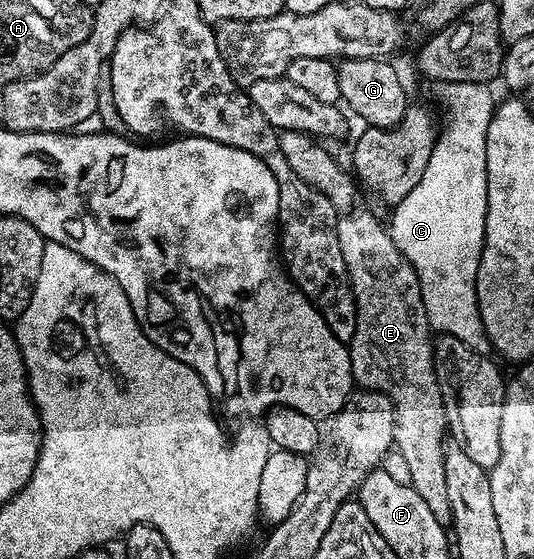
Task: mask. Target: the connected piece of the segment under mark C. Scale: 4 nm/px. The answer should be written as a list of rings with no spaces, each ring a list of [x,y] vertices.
[[[443,82],[437,87],[446,123],[441,123],[432,156],[424,176],[400,204],[393,207],[394,214],[388,221],[390,239],[412,264],[420,280],[426,318],[439,335],[447,334],[472,348],[477,354],[489,355],[492,347],[478,307],[476,280],[486,235],[486,136],[488,124],[494,115],[496,97],[489,85],[480,82]]]

